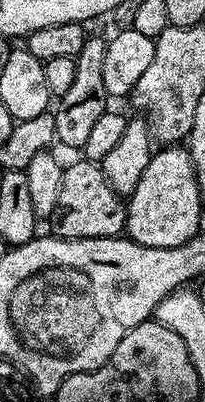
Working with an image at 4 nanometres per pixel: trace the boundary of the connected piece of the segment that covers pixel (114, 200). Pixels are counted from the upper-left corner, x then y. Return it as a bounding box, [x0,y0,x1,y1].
[52,159,126,237]

